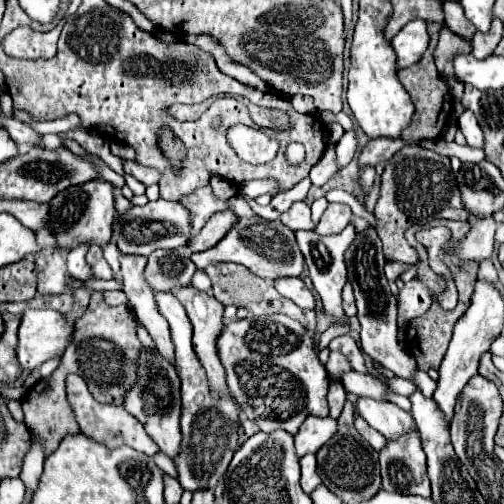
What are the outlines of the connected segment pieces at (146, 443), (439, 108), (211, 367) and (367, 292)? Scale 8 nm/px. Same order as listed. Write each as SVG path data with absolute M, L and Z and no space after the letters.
M68 375L68 401L76 413L76 421L80 425L80 431L90 437L92 441L96 443L104 443L108 445L108 449L112 447L122 447L122 445L128 445L136 451L142 451L146 455L154 455L158 451L158 445L154 445L152 437L144 431L142 423L132 417L130 413L126 413L124 407L118 407L118 405L102 405L98 401L94 401L94 397L90 395L88 387L86 387L86 381L80 377L80 375Z
M428 21L426 25L428 25L428 33L430 33L430 45L424 51L422 59L418 63L414 63L412 67L406 67L406 69L398 71L398 79L400 79L402 87L408 91L408 95L412 97L412 103L416 105L412 125L402 133L402 141L408 143L408 145L416 145L422 139L438 139L438 137L442 137L442 131L438 129L438 125L440 125L440 119L442 119L440 115L444 113L444 99L446 99L448 91L446 91L444 83L442 83L442 89L440 89L440 75L438 75L438 71L434 67L434 57L432 57L434 47L438 43L438 31L442 29L442 25L434 23L434 21Z
M178 287L178 289L172 289L172 293L180 299L180 303L186 307L186 313L194 325L194 337L192 337L192 345L194 345L194 351L200 359L200 363L204 365L206 373L208 373L208 383L210 383L210 389L212 389L212 395L228 395L228 387L226 387L226 379L224 379L224 367L218 359L218 353L216 353L216 339L220 335L220 329L224 325L222 321L222 313L224 313L224 305L220 305L214 297L208 297L206 293L200 293L196 291L194 287Z
M368 227L368 231L362 231L354 237L350 243L344 263L348 267L348 281L354 287L356 295L356 307L358 307L358 321L362 325L360 331L360 343L362 351L368 353L374 361L378 361L382 367L394 371L398 377L410 379L416 369L416 359L410 357L400 345L398 345L398 331L396 331L396 301L388 287L388 281L384 277L384 255L382 255L382 243L374 227Z

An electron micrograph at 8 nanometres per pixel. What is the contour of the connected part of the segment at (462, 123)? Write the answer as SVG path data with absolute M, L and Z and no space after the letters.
M466 109L466 111L460 115L460 119L458 119L458 127L460 127L460 131L464 133L468 145L472 145L472 147L482 147L482 145L484 145L482 129L480 129L476 117L472 115L472 111Z

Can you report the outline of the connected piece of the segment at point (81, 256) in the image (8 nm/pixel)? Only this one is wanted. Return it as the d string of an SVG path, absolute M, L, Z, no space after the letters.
M80 245L76 249L72 249L68 253L68 273L74 277L74 279L80 279L80 281L90 281L94 279L92 271L88 269L88 263L86 263L86 251L88 251L88 245Z

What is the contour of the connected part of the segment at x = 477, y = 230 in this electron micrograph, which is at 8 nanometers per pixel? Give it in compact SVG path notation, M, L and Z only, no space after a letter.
M492 217L476 219L470 233L454 247L454 253L462 259L474 259L474 261L492 257L494 233L496 233L496 221Z

